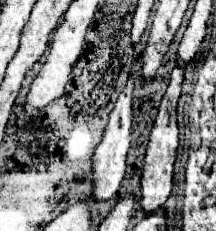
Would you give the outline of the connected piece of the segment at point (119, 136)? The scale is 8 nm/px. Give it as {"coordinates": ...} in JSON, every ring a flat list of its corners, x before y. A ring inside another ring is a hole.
{"coordinates":[[128,78,128,84,124,86,122,94,116,100,116,106,110,114,110,122,104,130,102,142,98,144,96,152,94,152,94,174,92,174,92,182,94,182,94,198,96,200,108,200,112,196,116,196,120,182,124,178,126,172,126,154,130,148,130,132,132,132,132,102,134,102,134,78]]}

